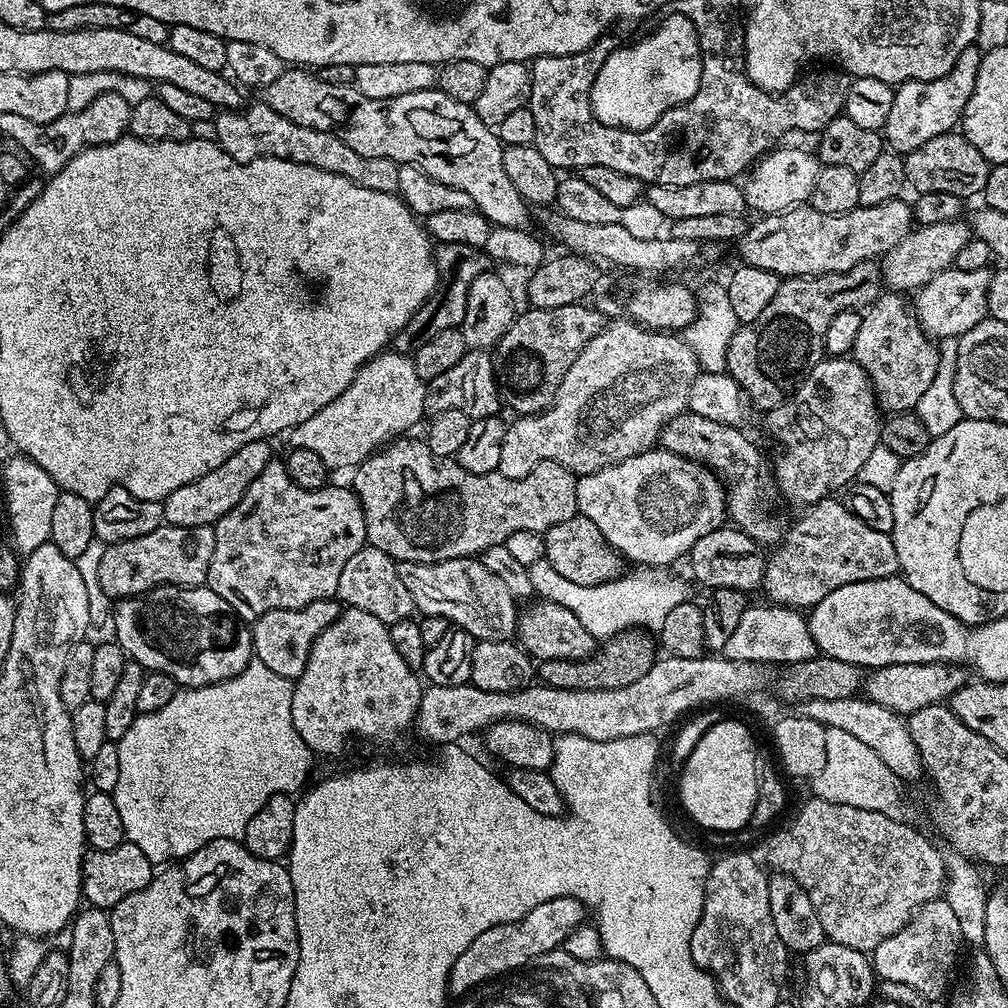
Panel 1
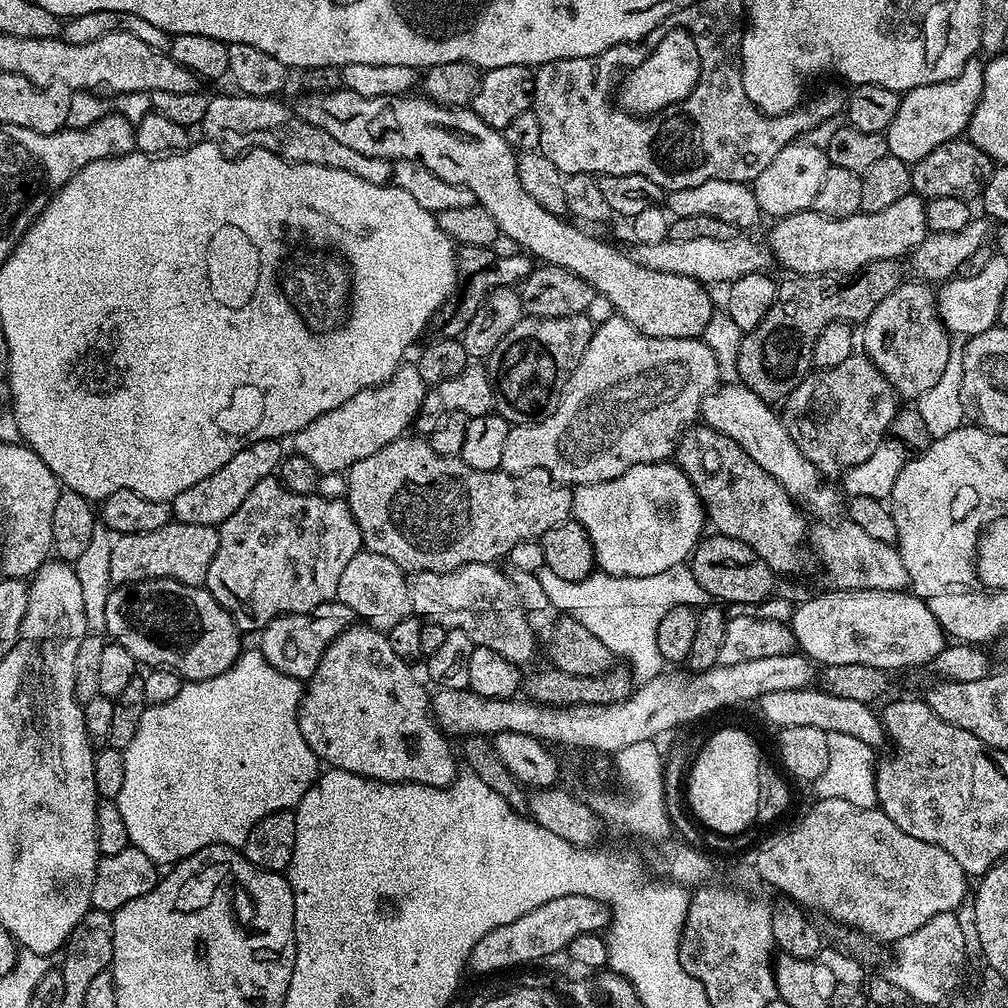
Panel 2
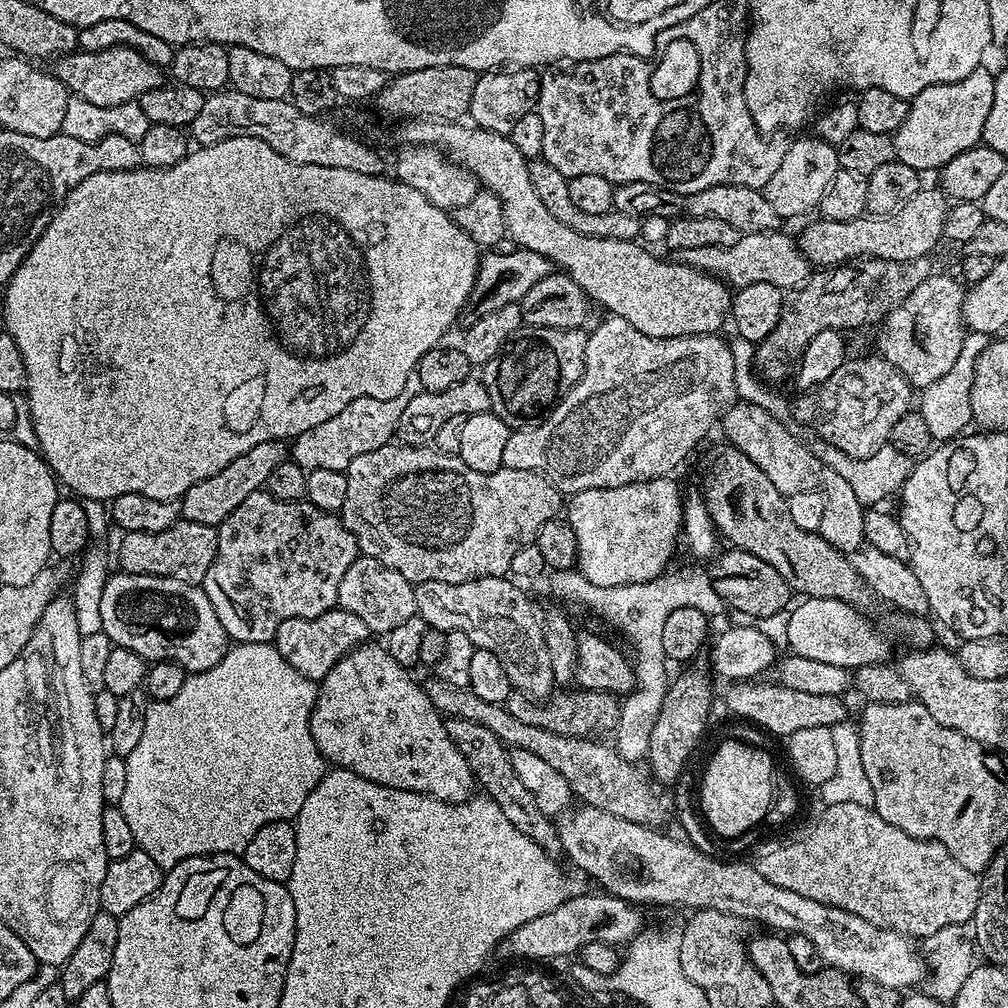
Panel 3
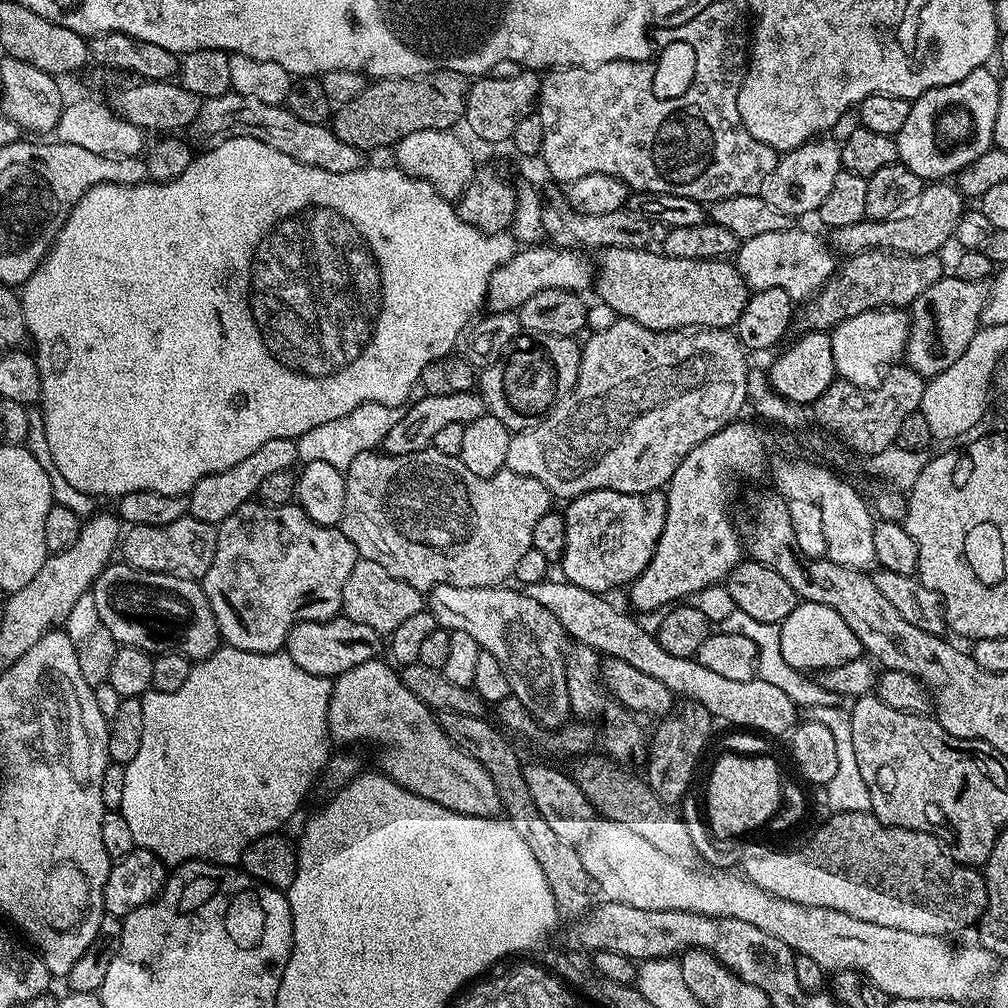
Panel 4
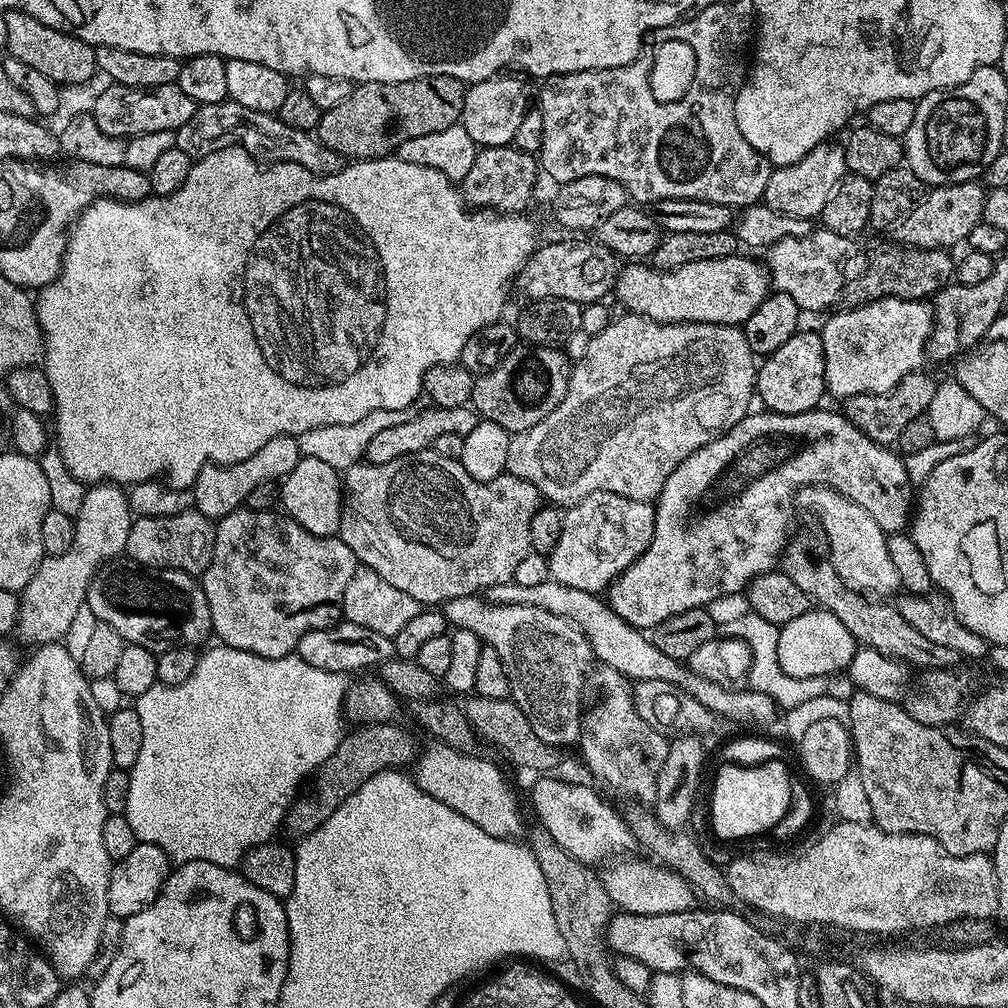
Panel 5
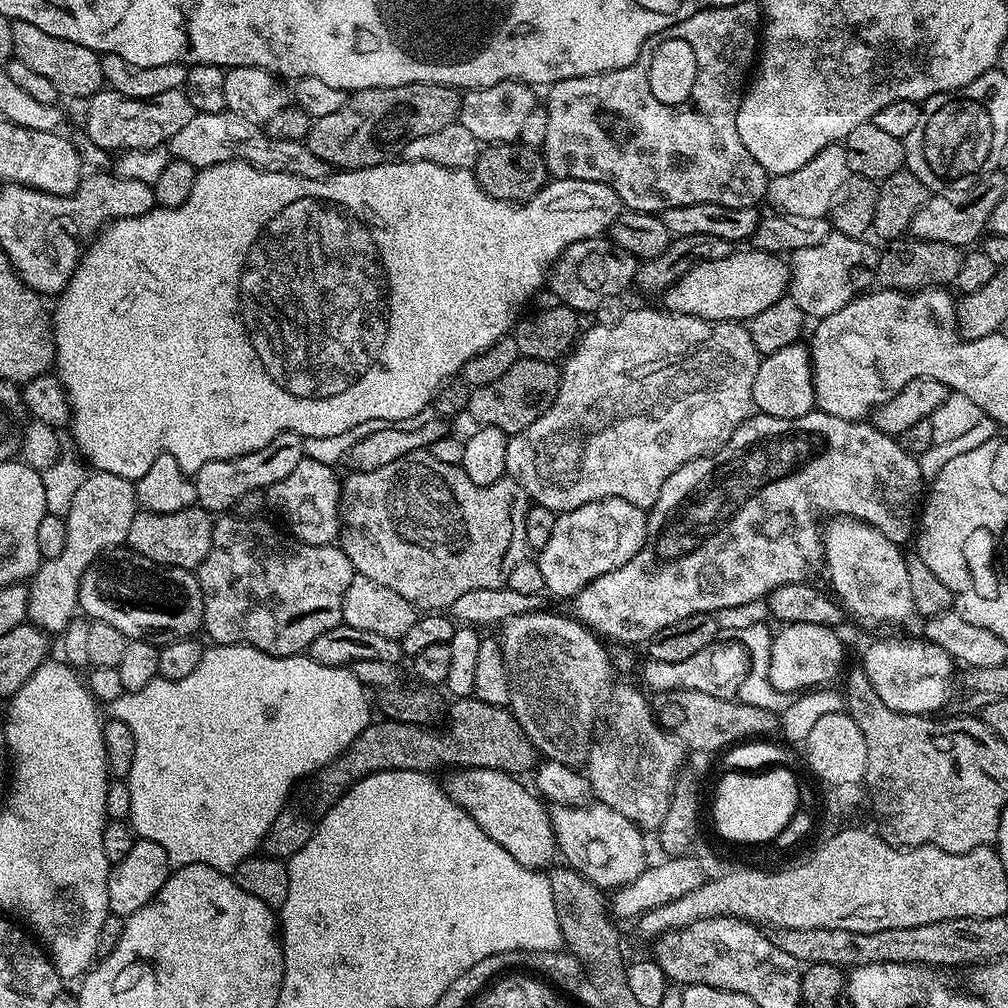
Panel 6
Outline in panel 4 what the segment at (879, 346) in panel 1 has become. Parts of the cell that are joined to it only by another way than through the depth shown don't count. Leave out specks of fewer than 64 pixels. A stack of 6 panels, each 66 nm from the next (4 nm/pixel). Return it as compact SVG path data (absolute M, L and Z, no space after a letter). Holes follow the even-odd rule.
M945 274L940 277L930 290L918 294L918 298L910 306L910 323L908 325L908 338L904 345L903 359L907 367L913 368L919 376L931 378L942 374L942 370L950 370L962 354L966 354L966 346L970 346L970 338L982 327L980 315L984 304L988 300L989 285L983 280L978 282L966 282L955 274Z

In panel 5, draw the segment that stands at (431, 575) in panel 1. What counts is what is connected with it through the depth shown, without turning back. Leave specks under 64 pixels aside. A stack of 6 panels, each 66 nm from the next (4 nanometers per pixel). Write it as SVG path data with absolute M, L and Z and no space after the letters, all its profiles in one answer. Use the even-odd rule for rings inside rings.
M477 595L449 600L443 605L442 611L449 625L455 629L472 630L487 647L498 654L506 672L509 697L522 710L524 718L529 720L534 735L550 747L563 750L568 748L567 744L575 745L579 741L582 709L579 694L572 691L583 680L585 682L593 667L594 657L586 638L568 619L536 606L491 605Z

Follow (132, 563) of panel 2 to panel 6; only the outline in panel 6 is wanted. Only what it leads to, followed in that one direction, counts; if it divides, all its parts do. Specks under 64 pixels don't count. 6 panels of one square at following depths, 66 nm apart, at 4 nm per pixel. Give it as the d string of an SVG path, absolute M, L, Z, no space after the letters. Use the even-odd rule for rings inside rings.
M199 506L178 510L174 514L154 514L140 510L134 522L130 522L126 544L133 552L150 558L150 562L163 564L165 568L195 570L212 549L213 523L213 517Z

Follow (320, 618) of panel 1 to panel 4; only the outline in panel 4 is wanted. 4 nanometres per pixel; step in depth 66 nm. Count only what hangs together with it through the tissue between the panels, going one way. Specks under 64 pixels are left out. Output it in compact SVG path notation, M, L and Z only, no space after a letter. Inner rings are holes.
M339 615L334 620L315 620L300 622L288 631L286 651L290 659L306 674L335 678L354 666L360 666L367 660L375 660L382 652L381 633L354 622L346 615Z

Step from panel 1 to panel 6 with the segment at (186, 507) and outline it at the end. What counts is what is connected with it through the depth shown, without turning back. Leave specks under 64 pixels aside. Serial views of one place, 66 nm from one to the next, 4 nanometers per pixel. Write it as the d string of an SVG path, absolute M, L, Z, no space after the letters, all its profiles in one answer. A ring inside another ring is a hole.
M283 432L274 438L274 442L266 442L262 450L254 450L250 454L235 456L229 460L206 462L202 470L194 474L198 490L197 505L209 514L224 514L235 509L238 498L242 494L250 494L250 490L268 489L274 482L282 482L302 462L304 455L305 437L293 432Z

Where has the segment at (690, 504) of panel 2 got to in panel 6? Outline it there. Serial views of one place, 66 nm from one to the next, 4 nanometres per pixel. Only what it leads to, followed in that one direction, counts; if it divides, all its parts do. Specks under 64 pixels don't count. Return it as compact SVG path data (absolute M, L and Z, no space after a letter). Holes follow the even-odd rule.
M622 498L586 502L586 506L559 513L550 542L546 542L546 546L538 552L545 589L556 596L575 597L577 592L594 583L602 574L610 574L618 570L618 566L626 566L626 562L630 562L630 558L634 558L644 545L647 533L645 509Z

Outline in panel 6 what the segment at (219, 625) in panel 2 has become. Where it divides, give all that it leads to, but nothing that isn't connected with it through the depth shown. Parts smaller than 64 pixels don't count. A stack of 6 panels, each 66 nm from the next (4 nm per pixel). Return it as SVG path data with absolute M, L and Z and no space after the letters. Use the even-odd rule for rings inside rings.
M117 546L99 562L92 564L80 583L79 611L89 621L101 620L117 630L129 640L143 640L145 637L156 638L159 632L172 632L176 638L192 638L204 627L204 607L202 590L195 571L187 568L165 568L163 564L150 562L142 554L133 552L127 546Z

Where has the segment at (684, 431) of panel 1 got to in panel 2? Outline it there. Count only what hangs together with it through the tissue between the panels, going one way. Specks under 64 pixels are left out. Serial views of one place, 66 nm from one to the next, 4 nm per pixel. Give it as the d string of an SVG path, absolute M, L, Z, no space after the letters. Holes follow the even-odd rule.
M693 426L676 444L674 460L692 479L707 519L719 535L746 542L781 577L803 570L806 528L804 532L804 520L796 513L796 504L792 501L795 499L738 442L713 428Z

